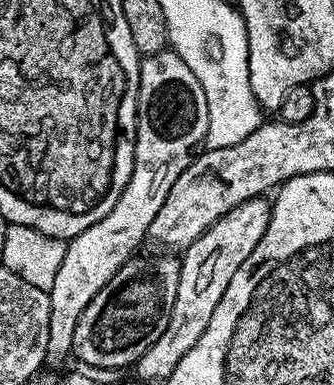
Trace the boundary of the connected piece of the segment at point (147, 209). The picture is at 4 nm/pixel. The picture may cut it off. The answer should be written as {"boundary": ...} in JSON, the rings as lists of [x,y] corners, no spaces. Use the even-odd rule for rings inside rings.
{"boundary":[[[168,47],[160,53],[148,53],[140,60],[139,122],[133,175],[129,175],[129,183],[125,183],[121,199],[113,203],[113,211],[67,242],[65,259],[61,259],[61,267],[49,291],[48,366],[63,365],[67,357],[69,361],[73,331],[77,331],[77,323],[81,323],[85,307],[93,303],[93,295],[97,295],[97,291],[101,291],[101,287],[117,275],[120,267],[140,252],[139,244],[145,241],[153,219],[157,219],[157,211],[161,211],[165,195],[173,191],[173,183],[177,183],[181,171],[190,167],[206,142],[210,122],[205,91],[181,55]]]}

